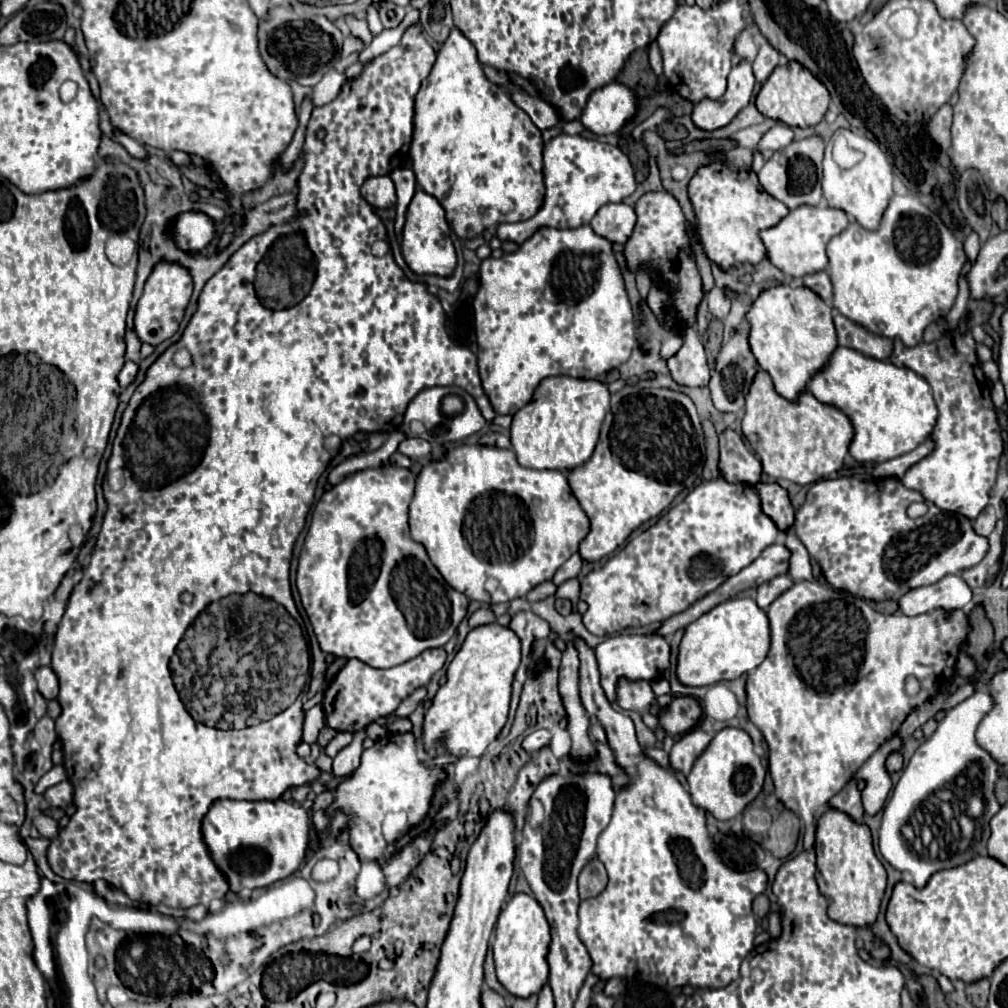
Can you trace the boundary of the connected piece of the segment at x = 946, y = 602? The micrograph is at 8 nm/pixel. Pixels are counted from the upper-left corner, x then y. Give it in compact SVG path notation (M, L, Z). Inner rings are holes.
M945 576L939 582L931 586L921 586L915 590L909 590L901 600L899 608L905 616L917 616L917 614L927 614L933 610L945 610L945 612L955 612L955 610L967 610L971 606L971 588L961 580L961 576Z

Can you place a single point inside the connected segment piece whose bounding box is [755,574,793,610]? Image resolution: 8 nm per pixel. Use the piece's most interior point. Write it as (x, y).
(767, 593)

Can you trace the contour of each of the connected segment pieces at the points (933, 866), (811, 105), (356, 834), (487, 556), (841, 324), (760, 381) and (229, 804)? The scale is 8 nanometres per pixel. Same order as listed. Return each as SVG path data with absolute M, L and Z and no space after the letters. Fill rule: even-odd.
M979 690L979 692L975 692L973 696L969 696L967 700L963 700L961 704L957 704L955 708L951 708L951 710L947 710L947 714L945 714L945 718L943 718L943 722L939 722L939 726L937 726L937 730L933 732L933 736L931 738L927 738L919 748L917 748L917 752L911 756L911 760L909 760L909 764L907 764L907 768L903 770L903 774L901 774L901 778L899 778L899 782L895 784L895 788L893 788L893 794L891 794L891 798L889 798L889 802L885 804L885 808L883 808L883 822L881 822L881 828L879 828L879 852L881 852L881 856L895 868L895 870L899 870L899 872L909 872L911 874L911 878L913 878L913 884L917 886L917 888L923 888L927 882L929 882L929 878L935 874L935 872L939 872L939 870L947 870L947 868L955 868L955 866L961 866L961 864L967 864L969 860L973 860L975 856L985 856L987 854L987 848L985 848L985 840L987 840L987 824L989 824L989 820L999 812L999 802L997 802L997 798L995 798L995 782L997 782L997 778L999 778L999 764L997 764L997 760L993 760L993 756L987 752L987 750L983 750L979 744L977 744L977 740L975 740L975 730L977 730L977 726L979 726L979 722L983 720L983 716L985 714L989 714L989 710L993 708L993 696L991 696L991 692L989 690ZM971 764L979 764L979 768L981 768L981 776L977 774L977 776L967 776L967 772L969 772L969 766ZM969 794L977 794L977 796L981 796L983 800L985 800L985 812L983 812L983 816L981 816L981 820L979 820L979 824L983 826L983 830L985 830L985 836L979 840L979 842L975 842L973 846L971 846L971 842L961 842L961 830L959 830L959 816L963 814L963 810L965 810L965 800L967 800L967 796ZM911 822L925 822L929 828L931 828L931 832L933 832L933 838L931 838L931 844L927 846L927 850L923 848L923 850L917 850L917 846L915 844L909 844L907 842L907 838L905 838L905 834L903 834L903 826L905 824L911 824Z
M789 62L787 66L777 66L769 80L763 84L761 92L757 94L757 110L777 122L783 122L787 126L815 126L823 120L827 108L829 108L831 96L823 82L819 82L805 66L799 62Z
M411 732L407 734L389 734L383 740L377 740L375 746L363 750L361 766L353 776L337 786L335 800L327 808L333 816L335 810L341 810L347 816L347 830L351 848L359 854L361 862L371 862L383 856L387 842L383 840L383 820L391 810L405 810L409 816L409 826L419 824L431 804L435 786L445 778L441 768L425 768L417 762L417 746Z
M463 444L463 446L457 446L451 452L447 452L445 458L431 460L419 472L415 498L413 498L413 502L409 506L409 528L411 528L411 538L425 546L431 562L437 566L437 570L441 572L441 576L445 578L445 582L449 586L457 588L469 600L477 600L477 602L493 606L493 604L501 604L501 602L511 602L515 598L523 598L537 584L541 584L545 580L551 580L555 570L579 550L579 544L589 534L591 524L589 524L589 518L585 516L583 508L579 506L577 498L573 496L573 492L569 488L569 482L567 482L567 476L563 472L559 472L559 470L531 470L531 468L523 468L523 466L519 466L513 450L503 450L503 448L497 448L497 446L483 446L483 444L473 444L473 446ZM491 580L495 580L493 588L487 586Z
M835 314L833 322L837 328L839 346L853 348L853 350L857 350L865 356L877 358L877 360L889 360L889 356L893 352L893 340L891 338L875 336L875 334L867 332L865 328L861 328L859 324L851 322L849 318L845 318L841 314Z
M763 370L757 372L745 402L743 434L745 430L753 430L761 436L761 442L753 448L769 478L809 486L843 468L855 432L853 424L839 408L819 402L809 390L805 390L799 396L799 402L793 404L775 392L771 376Z
M217 800L203 818L203 840L227 876L231 892L261 888L291 876L301 866L309 840L309 816L301 806L285 800Z

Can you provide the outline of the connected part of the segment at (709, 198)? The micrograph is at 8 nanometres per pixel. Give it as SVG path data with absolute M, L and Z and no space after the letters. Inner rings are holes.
M711 166L699 168L689 182L689 198L697 218L697 238L703 244L707 258L723 272L729 272L743 262L759 264L765 260L767 252L759 232L777 226L789 214L785 204L771 198L761 188L755 174L733 172L729 166L721 166L717 172L711 172Z

